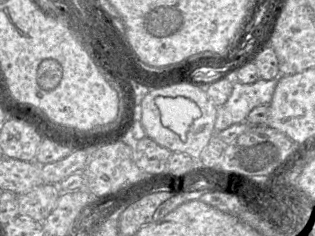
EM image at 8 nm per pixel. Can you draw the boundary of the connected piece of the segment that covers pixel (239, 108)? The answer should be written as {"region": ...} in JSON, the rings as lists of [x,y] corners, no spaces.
{"region":[[[260,78],[254,83],[234,81],[229,98],[217,107],[215,133],[244,121],[254,107],[270,104],[276,85],[277,79]]]}

